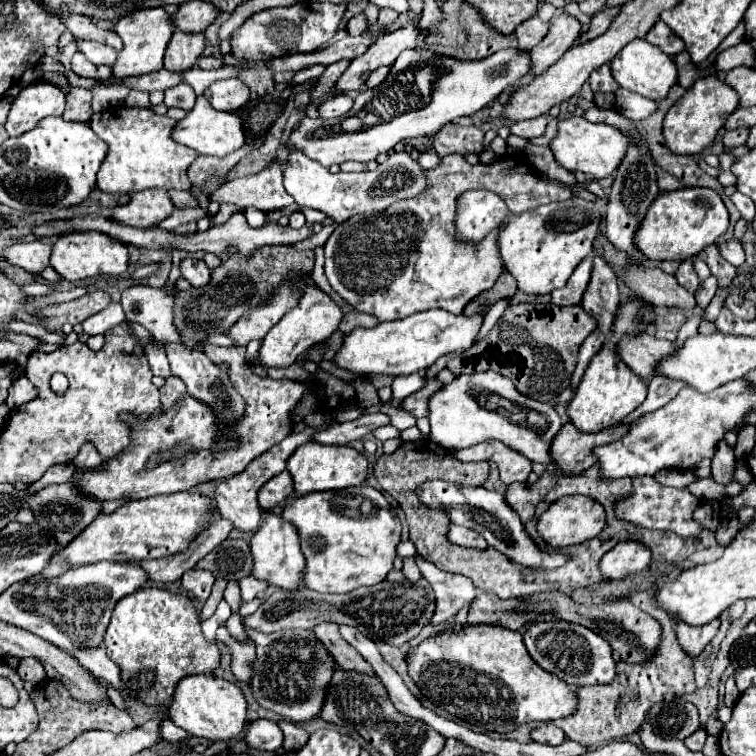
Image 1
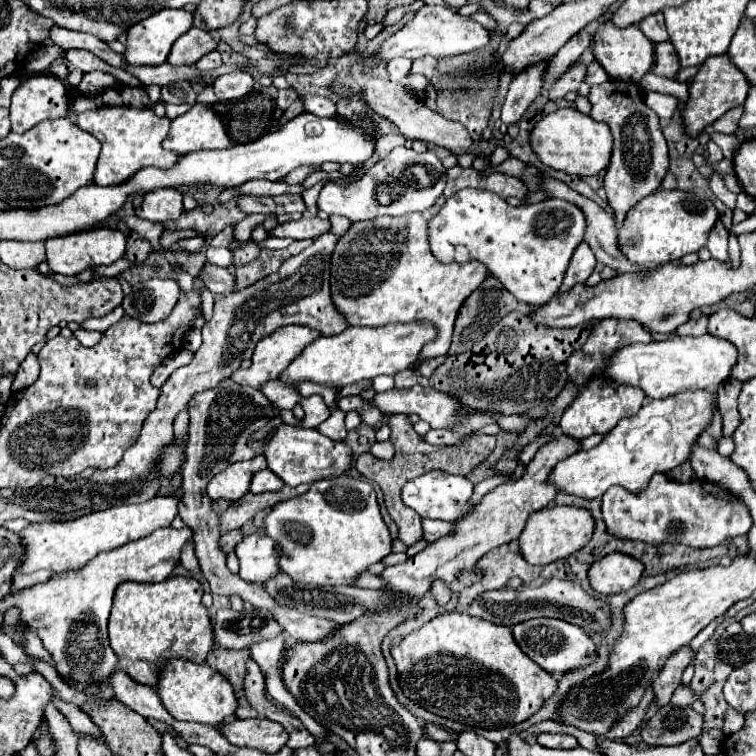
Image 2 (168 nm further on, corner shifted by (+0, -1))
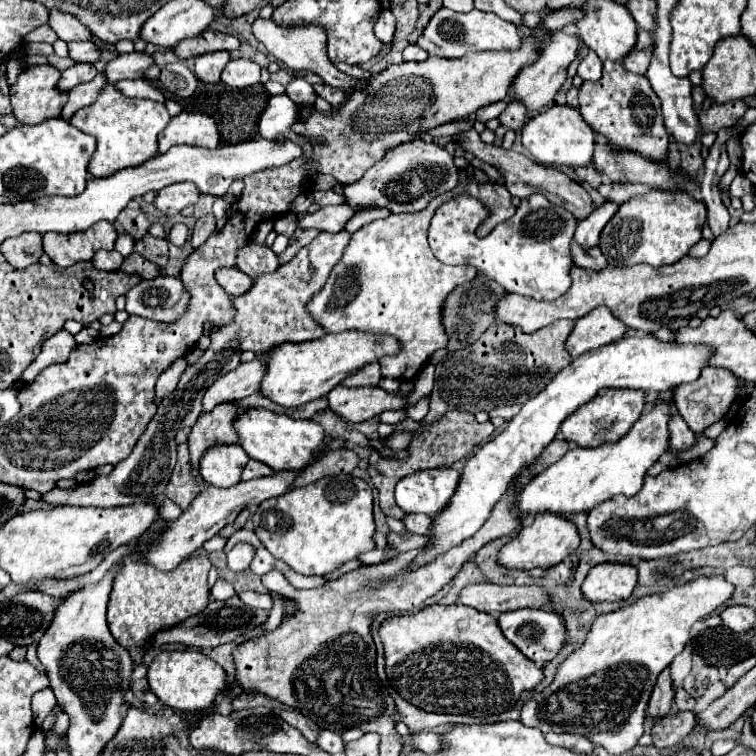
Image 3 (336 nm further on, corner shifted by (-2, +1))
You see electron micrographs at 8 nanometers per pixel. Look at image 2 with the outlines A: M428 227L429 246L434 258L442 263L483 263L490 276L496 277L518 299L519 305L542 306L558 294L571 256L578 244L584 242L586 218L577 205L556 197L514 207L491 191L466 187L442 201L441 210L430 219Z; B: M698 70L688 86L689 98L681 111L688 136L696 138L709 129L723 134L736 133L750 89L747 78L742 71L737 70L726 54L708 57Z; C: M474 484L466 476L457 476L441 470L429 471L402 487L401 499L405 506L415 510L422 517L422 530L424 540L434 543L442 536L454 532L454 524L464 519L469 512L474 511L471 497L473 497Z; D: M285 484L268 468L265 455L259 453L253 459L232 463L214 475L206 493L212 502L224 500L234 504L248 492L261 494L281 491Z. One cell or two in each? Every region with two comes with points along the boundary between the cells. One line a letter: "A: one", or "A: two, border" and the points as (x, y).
A: one
B: two, border (743, 106), (737, 105), (727, 110), (712, 124), (711, 128)
C: two, border (422, 518), (433, 518), (454, 523)
D: two, border (267, 468), (259, 470), (250, 479), (250, 491)

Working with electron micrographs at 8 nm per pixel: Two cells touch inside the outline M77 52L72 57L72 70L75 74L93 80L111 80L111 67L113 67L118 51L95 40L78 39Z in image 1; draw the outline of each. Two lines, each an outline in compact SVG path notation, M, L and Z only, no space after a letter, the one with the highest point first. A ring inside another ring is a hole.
M78 39L77 50L82 52L96 66L106 65L111 68L118 56L118 51L115 51L113 47L95 40Z
M75 52L72 57L72 70L75 74L93 80L111 80L111 68L106 65L96 66L82 54Z

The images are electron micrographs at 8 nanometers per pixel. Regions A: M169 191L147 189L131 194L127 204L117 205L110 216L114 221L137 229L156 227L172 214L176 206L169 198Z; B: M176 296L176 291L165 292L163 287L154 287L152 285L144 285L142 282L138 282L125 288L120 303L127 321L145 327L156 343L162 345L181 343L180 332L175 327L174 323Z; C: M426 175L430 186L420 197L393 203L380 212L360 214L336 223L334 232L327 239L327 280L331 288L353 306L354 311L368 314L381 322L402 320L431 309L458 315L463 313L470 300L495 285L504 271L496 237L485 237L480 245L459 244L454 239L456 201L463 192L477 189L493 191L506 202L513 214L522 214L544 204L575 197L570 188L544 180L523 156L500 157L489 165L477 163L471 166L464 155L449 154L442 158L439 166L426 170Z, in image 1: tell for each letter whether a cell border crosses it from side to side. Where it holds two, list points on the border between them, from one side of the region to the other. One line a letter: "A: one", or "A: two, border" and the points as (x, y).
A: one
B: one
C: one

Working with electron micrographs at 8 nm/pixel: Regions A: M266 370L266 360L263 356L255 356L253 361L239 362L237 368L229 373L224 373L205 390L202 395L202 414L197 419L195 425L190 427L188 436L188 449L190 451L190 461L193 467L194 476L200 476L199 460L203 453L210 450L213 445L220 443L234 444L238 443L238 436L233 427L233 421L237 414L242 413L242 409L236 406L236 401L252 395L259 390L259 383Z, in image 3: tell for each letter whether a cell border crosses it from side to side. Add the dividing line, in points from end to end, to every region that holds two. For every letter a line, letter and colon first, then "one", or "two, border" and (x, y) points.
A: two, border (234, 403), (232, 401), (219, 403), (208, 412), (202, 413)

